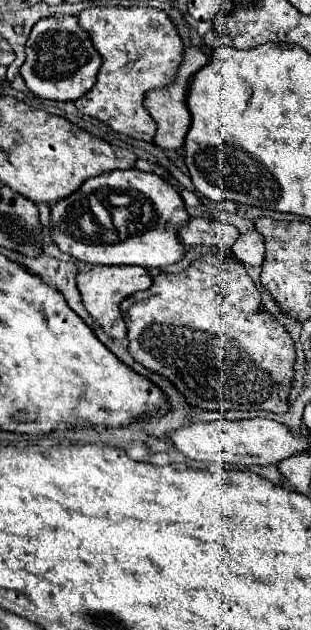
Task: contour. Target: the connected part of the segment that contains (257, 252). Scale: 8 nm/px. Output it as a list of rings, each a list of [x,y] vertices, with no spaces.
[[[213,213],[211,217],[221,219],[221,221],[229,221],[241,231],[241,237],[231,247],[237,261],[241,261],[243,265],[261,265],[263,263],[263,253],[265,253],[263,237],[255,231],[255,227],[249,219],[243,219],[239,215],[231,215],[231,213]]]

